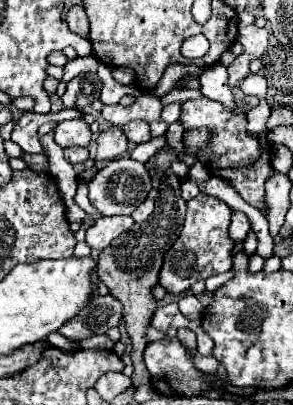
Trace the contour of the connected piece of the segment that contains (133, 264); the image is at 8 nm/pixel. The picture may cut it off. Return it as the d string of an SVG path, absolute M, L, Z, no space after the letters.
M165 147L145 163L145 167L149 169L149 175L153 179L153 187L159 191L157 199L155 199L155 211L147 221L133 225L127 233L113 239L111 245L101 251L103 267L99 265L99 269L97 269L99 279L107 285L109 293L115 299L119 299L123 305L123 323L127 327L127 333L129 333L129 339L133 345L131 381L135 387L149 383L149 371L143 363L143 349L147 345L145 331L151 325L151 317L157 309L157 299L153 297L153 287L159 283L159 269L163 265L163 257L169 251L169 247L175 243L175 239L179 237L183 219L185 219L185 201L181 199L181 193L179 193L181 183L179 183L177 175L171 173L171 169L169 169L171 161L177 161L177 155L171 147Z

